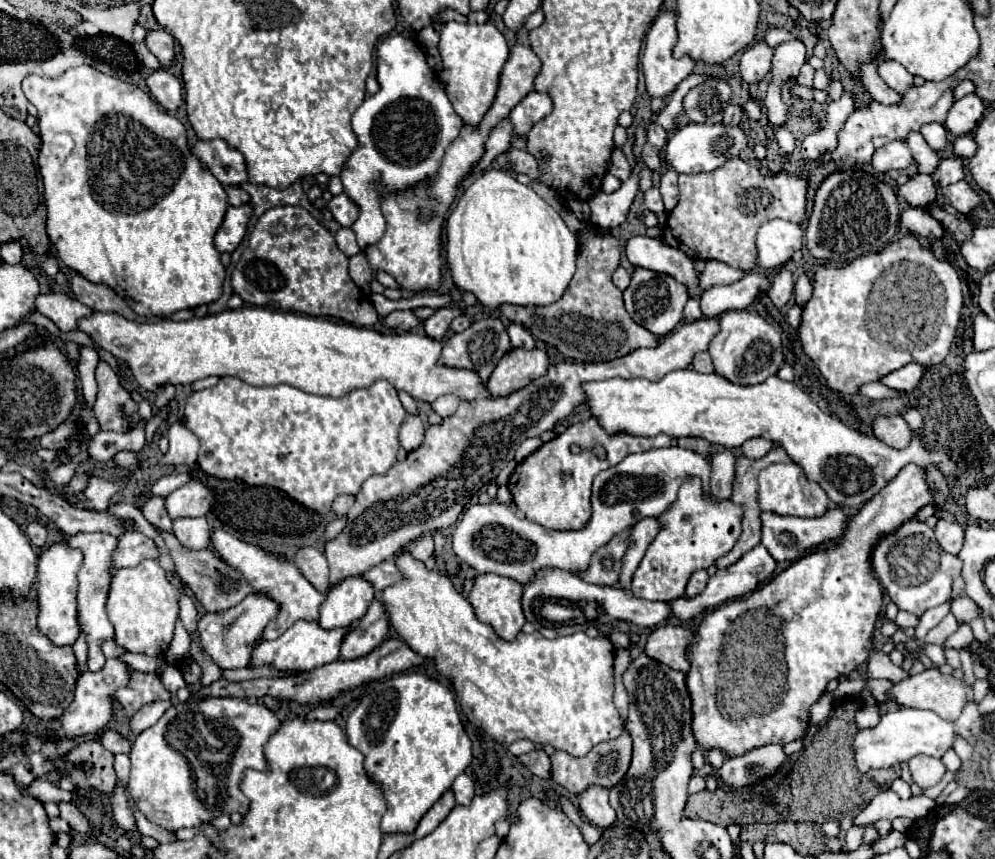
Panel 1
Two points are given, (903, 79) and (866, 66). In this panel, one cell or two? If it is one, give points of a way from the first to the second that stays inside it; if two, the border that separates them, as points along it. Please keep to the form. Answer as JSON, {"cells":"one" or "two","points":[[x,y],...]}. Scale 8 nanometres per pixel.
{"cells":"two","points":[[880,60],[878,62],[878,72],[881,76],[881,79],[883,79],[883,81],[889,87],[891,87],[893,91],[900,93],[902,96]]}

